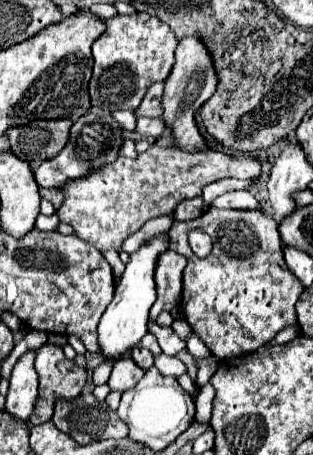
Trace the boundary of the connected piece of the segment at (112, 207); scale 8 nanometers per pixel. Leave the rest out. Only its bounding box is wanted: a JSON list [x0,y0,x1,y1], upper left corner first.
[56,145,260,251]

